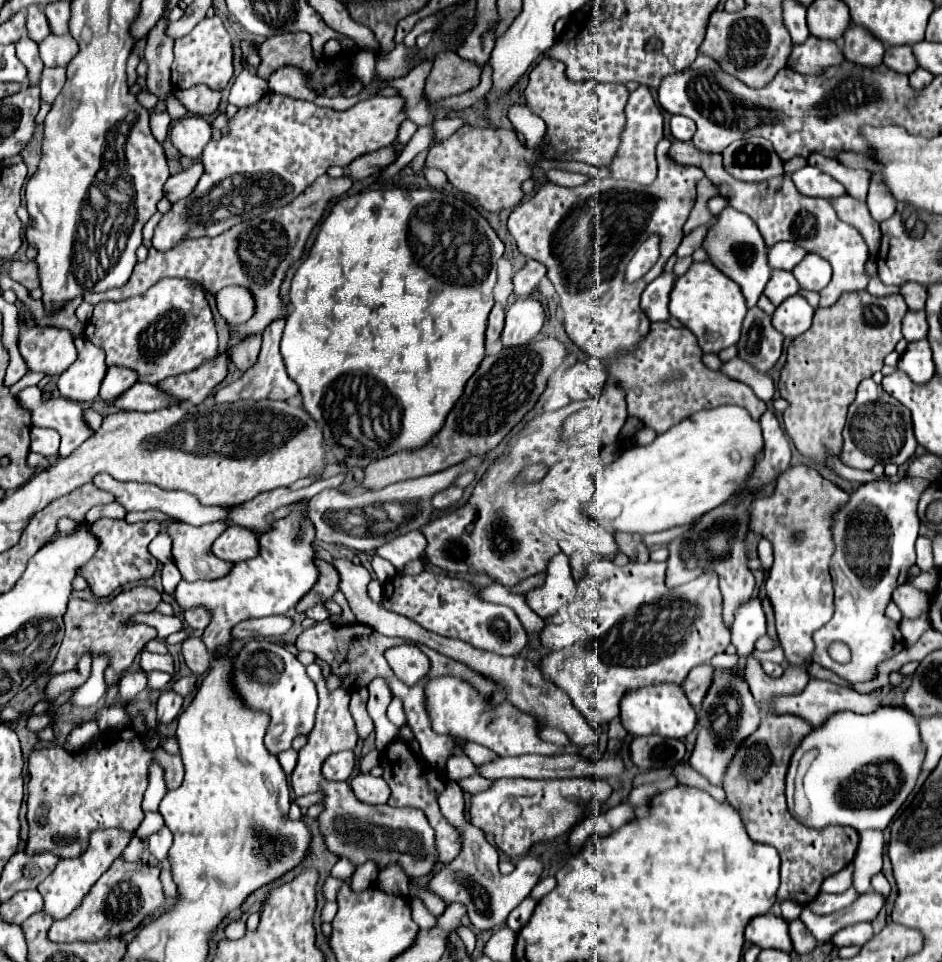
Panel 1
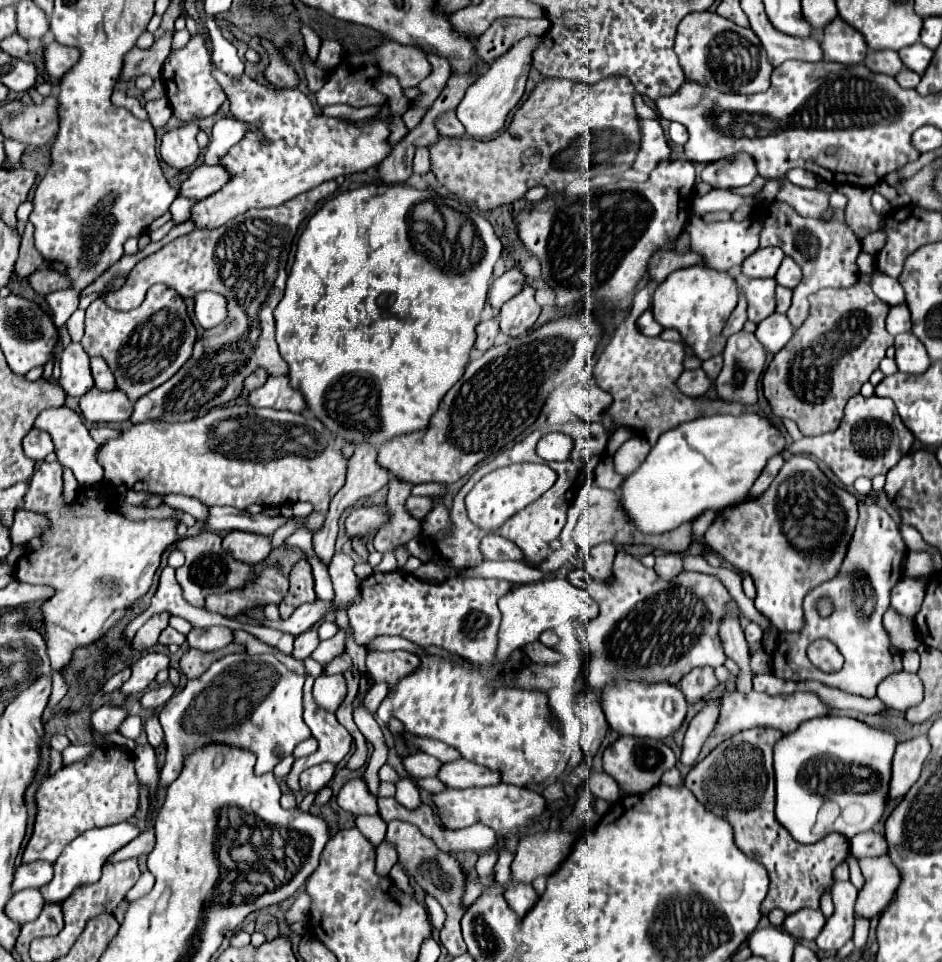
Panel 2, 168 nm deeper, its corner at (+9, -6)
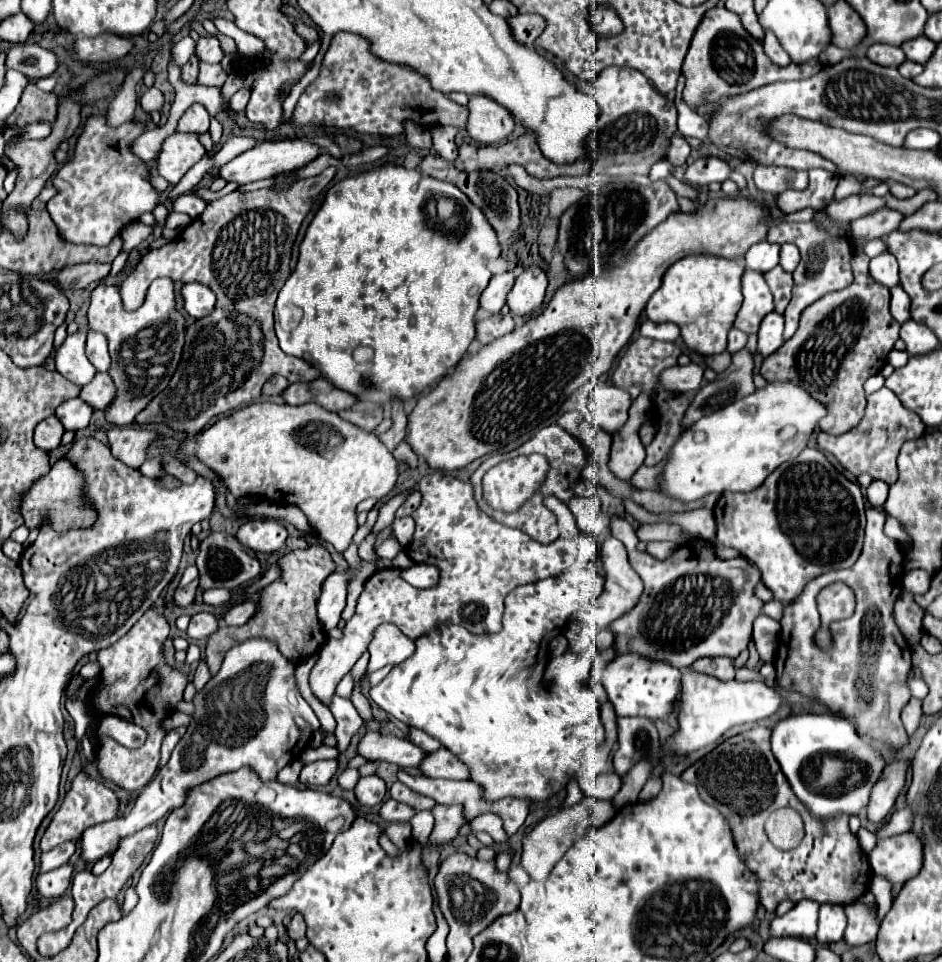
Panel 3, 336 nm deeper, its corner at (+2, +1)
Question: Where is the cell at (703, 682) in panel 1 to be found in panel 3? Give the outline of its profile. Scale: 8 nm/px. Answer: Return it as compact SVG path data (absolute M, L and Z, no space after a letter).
M702 657L702 659L694 661L692 669L700 671L700 673L708 673L712 677L718 677L722 681L734 679L734 673L736 673L730 657Z

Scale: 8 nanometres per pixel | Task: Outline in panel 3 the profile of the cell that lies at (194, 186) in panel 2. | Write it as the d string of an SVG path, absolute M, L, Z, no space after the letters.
M278 141L278 143L260 143L244 153L240 153L238 157L234 157L232 161L228 161L226 165L220 167L220 177L226 181L234 181L238 185L244 183L252 183L258 179L268 179L274 177L278 173L284 171L294 171L300 169L308 163L312 163L318 155L322 153L322 149L310 141Z

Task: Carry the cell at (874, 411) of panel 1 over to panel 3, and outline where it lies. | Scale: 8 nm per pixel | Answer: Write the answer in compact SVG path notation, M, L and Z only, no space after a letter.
M882 387L880 391L876 391L868 397L866 415L856 429L852 429L850 433L838 435L838 437L820 433L818 447L822 451L830 451L840 461L840 465L846 471L850 471L852 475L868 473L874 479L880 479L880 481L892 485L898 479L896 457L898 457L902 443L908 439L918 439L924 431L926 431L926 425L922 423L922 419L916 413L910 413L890 389Z

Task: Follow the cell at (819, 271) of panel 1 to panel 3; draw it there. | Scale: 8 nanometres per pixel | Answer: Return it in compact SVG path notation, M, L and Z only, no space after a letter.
M784 243L780 245L780 267L788 273L792 273L796 269L800 261L800 253L798 253L798 247L794 247L792 243Z

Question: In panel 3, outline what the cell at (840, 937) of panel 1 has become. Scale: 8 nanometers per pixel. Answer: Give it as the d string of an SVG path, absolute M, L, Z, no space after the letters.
M820 905L818 915L818 931L816 939L820 945L830 945L834 941L840 941L846 929L846 913L842 905Z

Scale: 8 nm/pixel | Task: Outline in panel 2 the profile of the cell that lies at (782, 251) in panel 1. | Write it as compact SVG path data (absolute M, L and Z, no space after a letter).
M759 248L755 254L751 254L743 266L741 272L747 278L773 278L783 262L785 254L781 248Z

